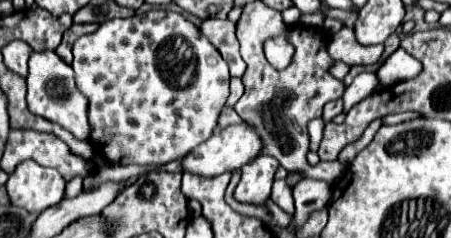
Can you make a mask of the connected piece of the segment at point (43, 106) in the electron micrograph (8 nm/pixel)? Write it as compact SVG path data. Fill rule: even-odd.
M32 50L28 66L30 70L26 76L26 82L28 82L26 100L28 100L30 112L60 124L62 128L70 130L80 140L88 140L88 118L86 118L88 100L80 96L80 90L74 84L72 68L54 50L40 50L40 52Z

